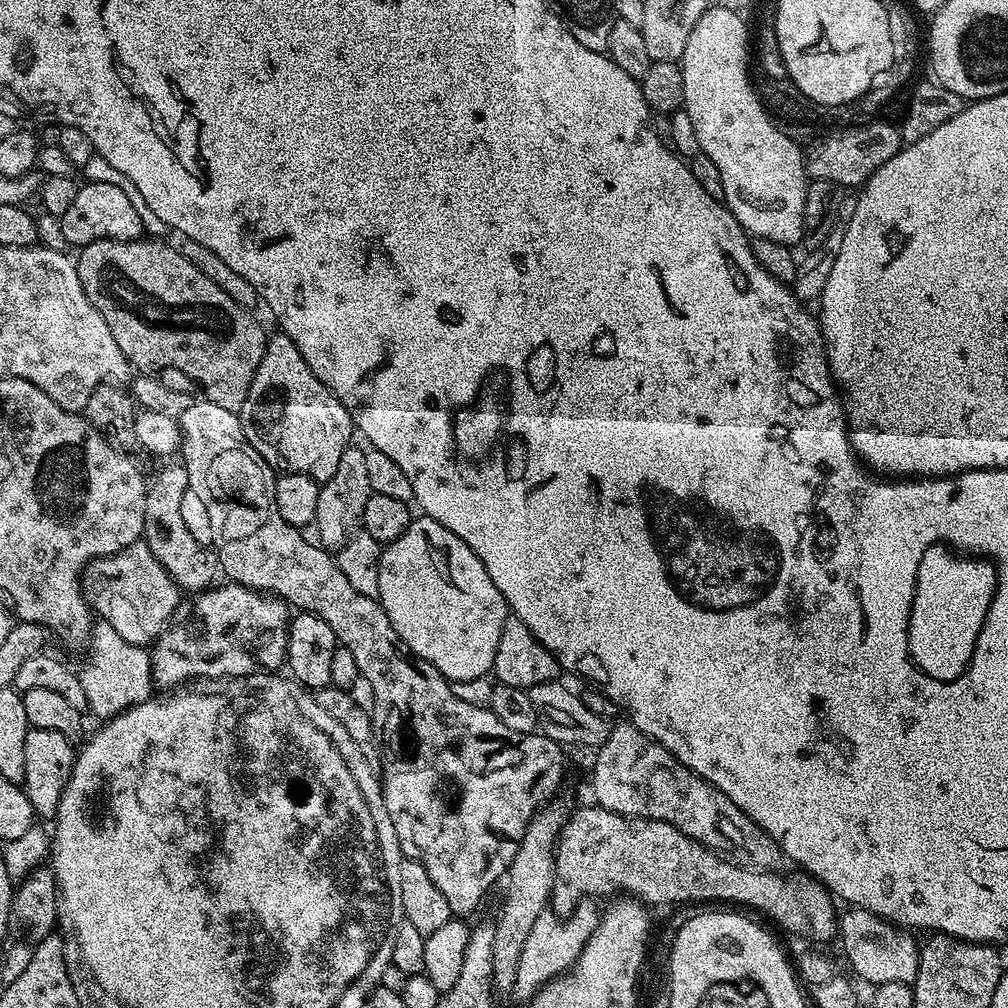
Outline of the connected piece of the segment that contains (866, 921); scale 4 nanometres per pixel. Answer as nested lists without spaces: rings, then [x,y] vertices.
[[[849,907],[847,911],[838,920],[838,940],[844,943],[849,966],[869,986],[886,982],[902,982],[911,986],[916,981],[920,961],[920,944],[912,937],[915,935],[901,928],[899,924],[891,924],[881,916],[875,916],[873,912],[853,907]]]

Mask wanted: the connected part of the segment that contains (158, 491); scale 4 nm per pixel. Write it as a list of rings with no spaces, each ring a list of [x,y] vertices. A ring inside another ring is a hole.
[[[180,464],[160,471],[155,480],[153,478],[149,483],[146,498],[143,539],[150,546],[151,553],[158,558],[159,564],[183,591],[200,592],[215,581],[213,579],[219,574],[220,567],[217,553],[196,541],[180,513],[182,498],[189,489],[189,475]]]

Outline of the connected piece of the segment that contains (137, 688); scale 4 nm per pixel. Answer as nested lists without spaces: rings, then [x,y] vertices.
[[[100,620],[93,625],[89,635],[89,650],[86,664],[78,675],[90,712],[93,711],[101,720],[109,720],[151,699],[154,681],[151,655],[145,647],[126,642],[109,623]]]

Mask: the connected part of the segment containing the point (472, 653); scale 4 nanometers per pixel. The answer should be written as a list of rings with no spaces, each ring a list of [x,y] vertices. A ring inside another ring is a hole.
[[[425,515],[413,519],[406,534],[381,551],[378,599],[400,641],[415,656],[430,662],[430,666],[437,668],[448,681],[469,680],[492,672],[498,638],[502,638],[502,626],[510,615],[509,606],[490,574],[486,574],[486,566],[482,566],[478,554],[437,520]]]

